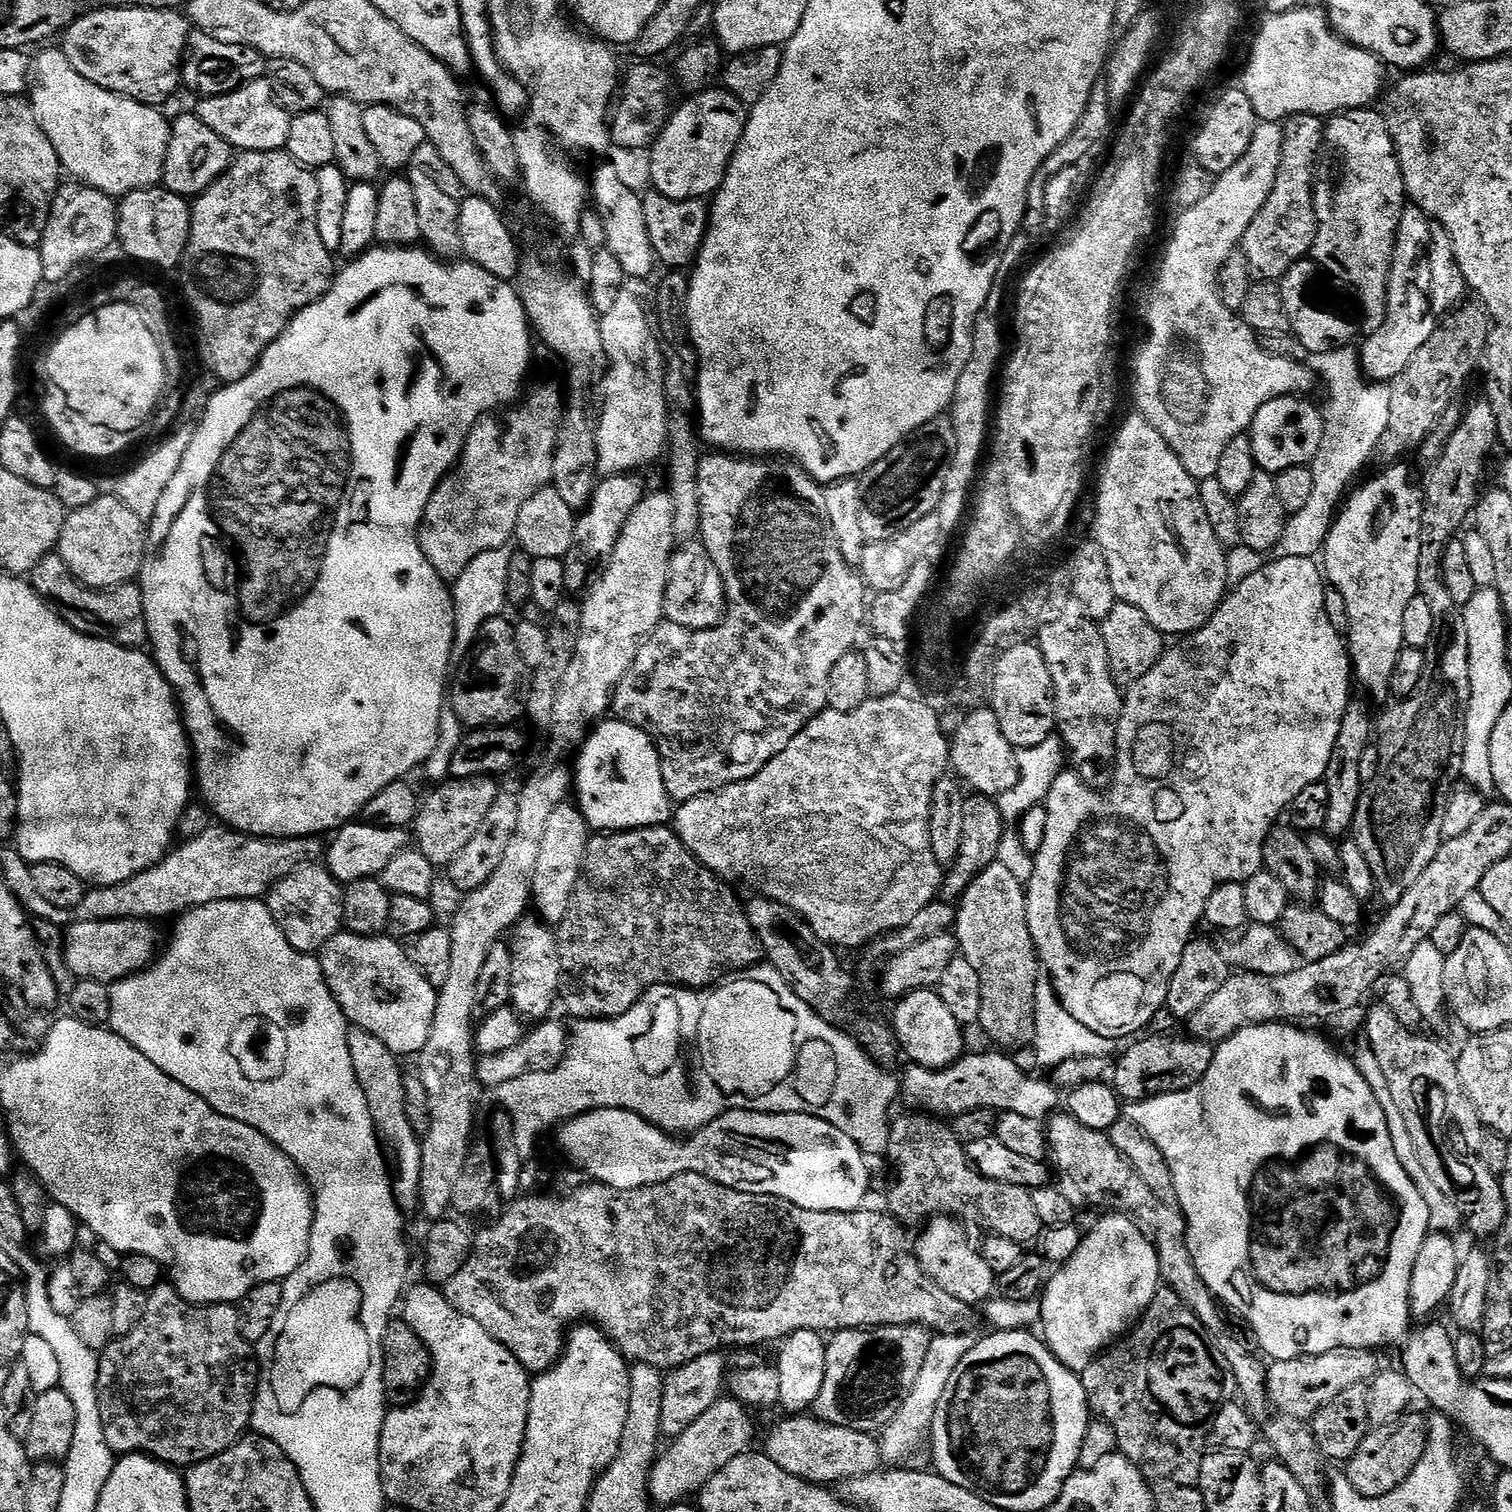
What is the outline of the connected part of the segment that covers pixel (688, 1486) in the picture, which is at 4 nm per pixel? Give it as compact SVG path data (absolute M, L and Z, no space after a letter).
M721 1398L717 1400L714 1406L710 1406L710 1410L706 1410L706 1414L702 1414L702 1418L698 1418L698 1422L694 1422L681 1436L675 1437L669 1443L672 1445L668 1449L665 1447L657 1455L656 1464L652 1467L652 1476L648 1479L651 1499L655 1503L657 1500L661 1506L667 1506L681 1503L685 1498L688 1498L691 1492L692 1495L699 1493L705 1482L714 1478L714 1474L718 1470L722 1470L722 1466L726 1466L726 1462L738 1458L743 1452L747 1452L753 1447L751 1415L753 1416L753 1413L745 1405L739 1404L734 1399Z

